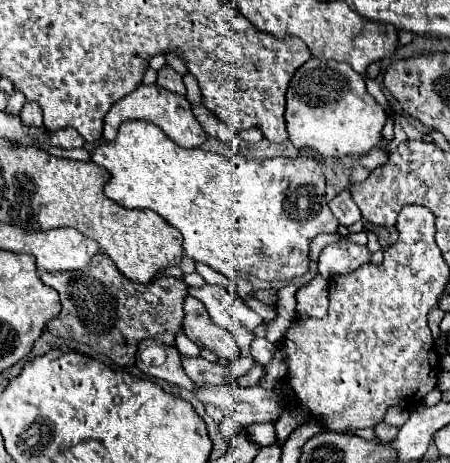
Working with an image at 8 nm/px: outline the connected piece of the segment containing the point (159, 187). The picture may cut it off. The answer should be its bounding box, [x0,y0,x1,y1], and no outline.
[91,120,337,280]

